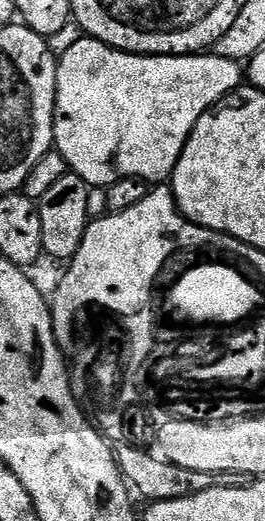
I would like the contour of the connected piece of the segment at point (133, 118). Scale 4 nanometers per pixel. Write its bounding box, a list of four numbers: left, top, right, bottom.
[54,38,244,189]

